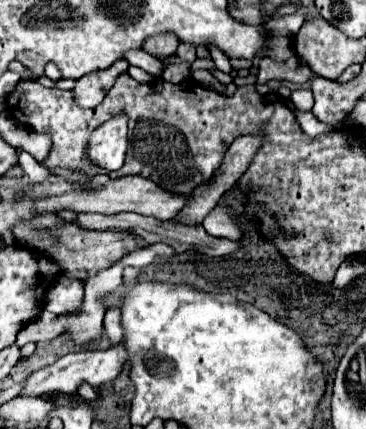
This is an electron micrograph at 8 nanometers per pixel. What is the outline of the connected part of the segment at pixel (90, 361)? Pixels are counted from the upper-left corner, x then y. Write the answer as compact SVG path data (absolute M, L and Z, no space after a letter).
M123 342L107 348L107 350L79 350L79 352L71 352L71 354L65 354L61 356L55 364L43 368L43 370L37 370L33 372L29 378L27 378L27 384L23 388L21 394L29 394L29 396L45 396L47 392L53 394L53 392L61 392L61 394L75 394L77 392L77 386L81 382L89 382L91 386L101 386L105 382L113 382L123 366L127 364L127 350L123 348Z

